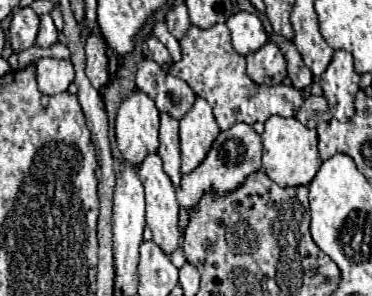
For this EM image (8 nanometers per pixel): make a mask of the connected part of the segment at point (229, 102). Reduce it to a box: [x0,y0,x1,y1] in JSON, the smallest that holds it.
[170,23,304,129]

